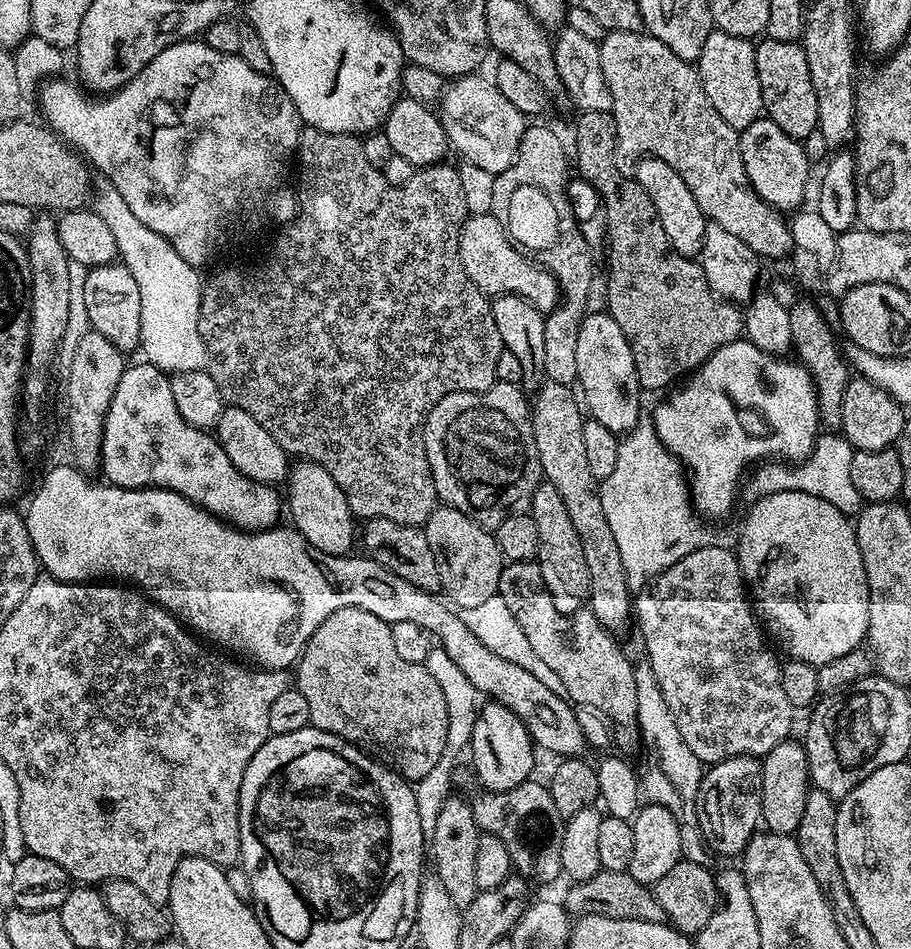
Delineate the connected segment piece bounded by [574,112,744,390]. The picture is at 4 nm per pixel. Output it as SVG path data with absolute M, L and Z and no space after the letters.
M580 112L577 117L574 168L600 195L608 219L606 310L630 342L641 389L667 389L706 363L714 350L741 339L744 312L731 300L715 296L699 263L670 246L650 194L618 166L616 123L611 112Z

